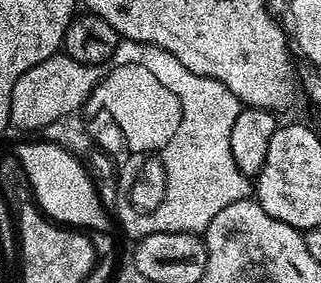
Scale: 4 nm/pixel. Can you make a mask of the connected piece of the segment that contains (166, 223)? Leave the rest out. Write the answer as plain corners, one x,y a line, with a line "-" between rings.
123,40
115,51
119,54
119,62
143,62
143,66
159,70
159,74
163,74
163,82
167,82
171,90
179,90
179,98
183,98
183,106
187,106
187,122
183,122
183,130
179,130
179,138
175,138
173,146
181,154
179,162
185,162
187,212
179,212
179,218
118,218
118,225
129,228
129,232
133,232
133,240
153,236
157,232
202,235
221,208
229,208
229,204
237,204
237,200
245,200
253,194
252,179
246,178
237,168
233,152
229,149
229,135
241,109
240,100
229,92
229,88
225,88
225,84
209,76
189,72
177,56
169,56
169,52
159,46

